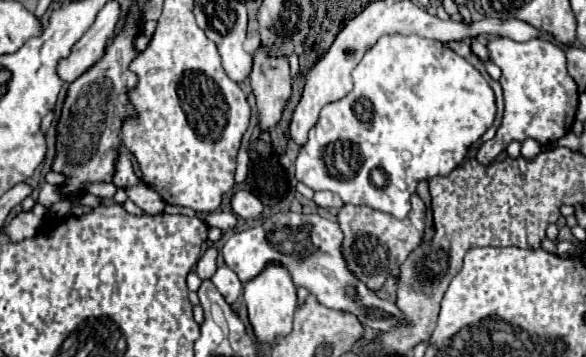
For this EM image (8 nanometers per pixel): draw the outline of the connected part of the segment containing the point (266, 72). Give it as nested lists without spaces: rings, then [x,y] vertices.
[[[260,46],[254,54],[250,82],[260,114],[260,128],[270,130],[278,124],[284,104],[290,98],[292,78],[288,58],[276,58],[268,46]]]

